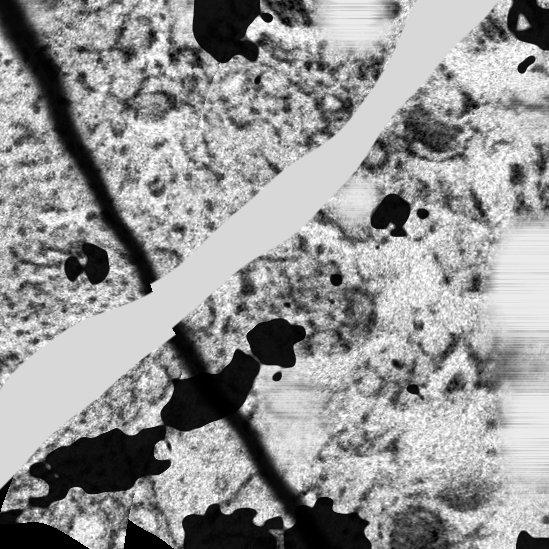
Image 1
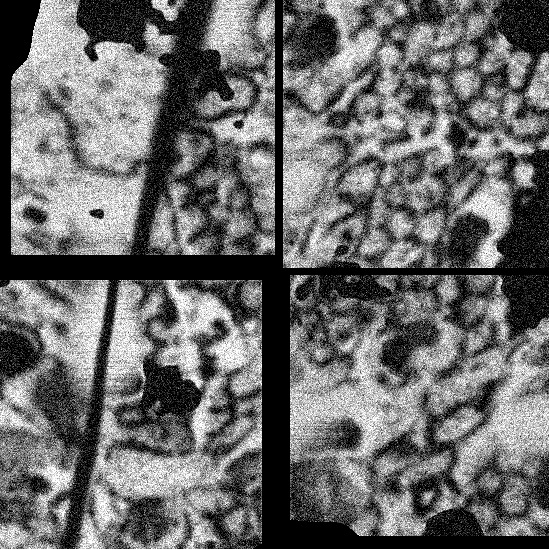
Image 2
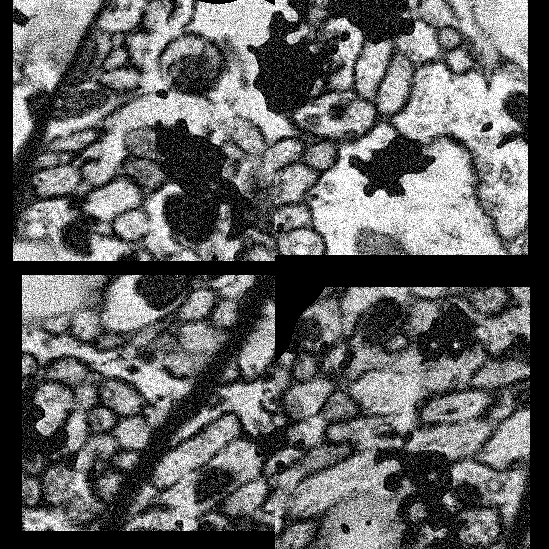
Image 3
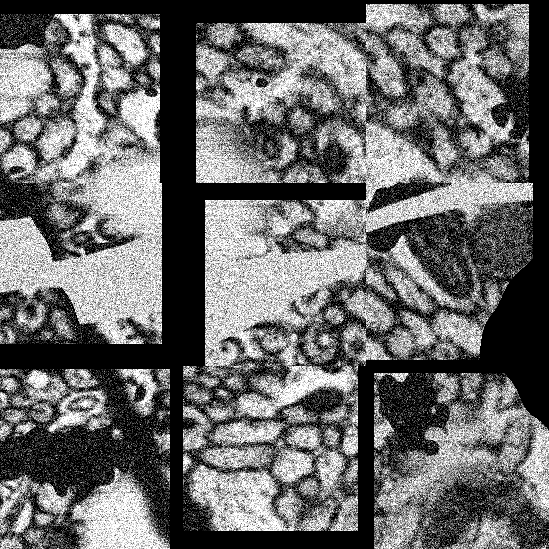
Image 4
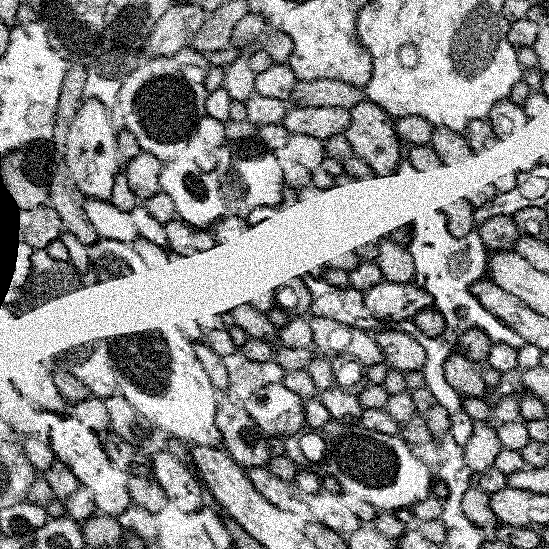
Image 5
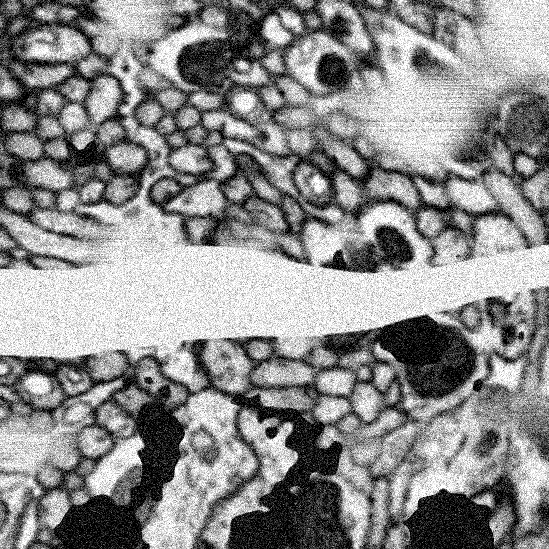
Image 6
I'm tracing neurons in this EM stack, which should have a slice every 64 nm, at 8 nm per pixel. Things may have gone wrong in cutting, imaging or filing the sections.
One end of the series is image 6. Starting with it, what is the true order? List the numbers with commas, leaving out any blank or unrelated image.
6, 5, 4, 3, 2, 1

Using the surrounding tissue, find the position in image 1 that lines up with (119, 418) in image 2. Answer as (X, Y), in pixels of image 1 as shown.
(496, 379)

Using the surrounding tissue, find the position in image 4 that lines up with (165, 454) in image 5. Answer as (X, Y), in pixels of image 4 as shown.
(387, 91)

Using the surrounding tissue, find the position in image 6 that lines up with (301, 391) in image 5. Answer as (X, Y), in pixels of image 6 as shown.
(295, 83)

